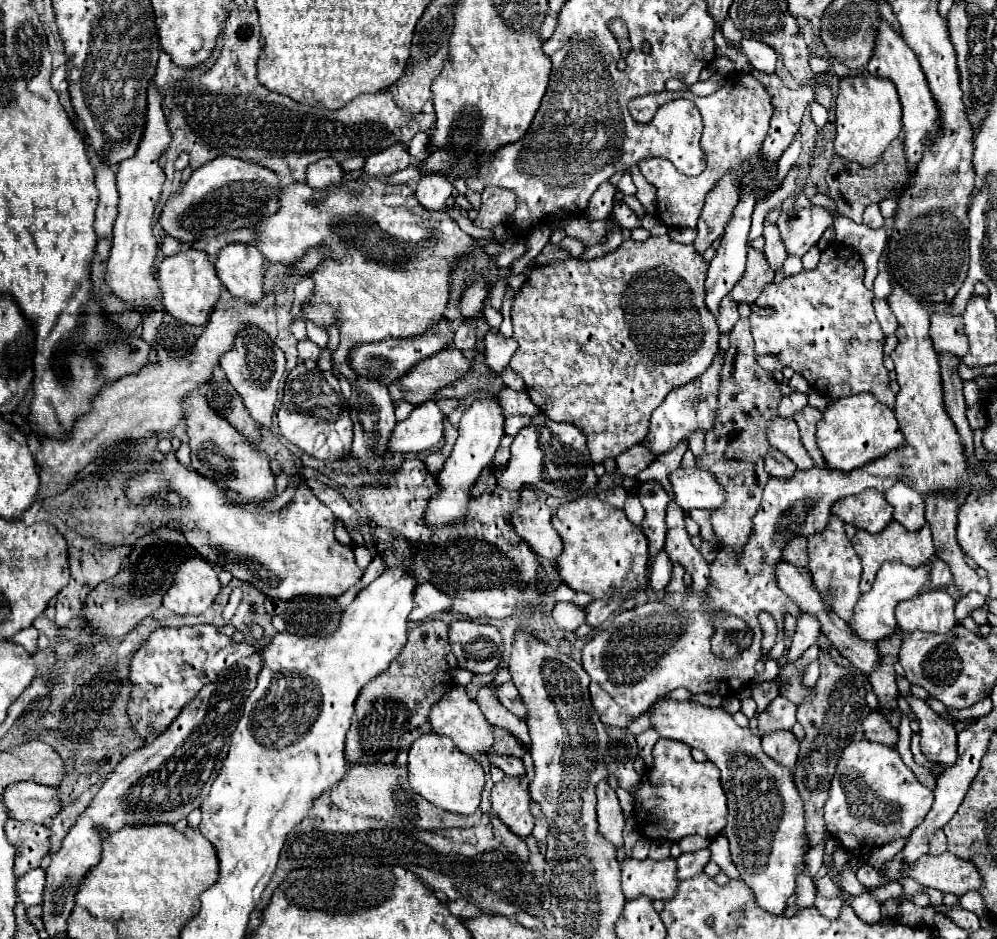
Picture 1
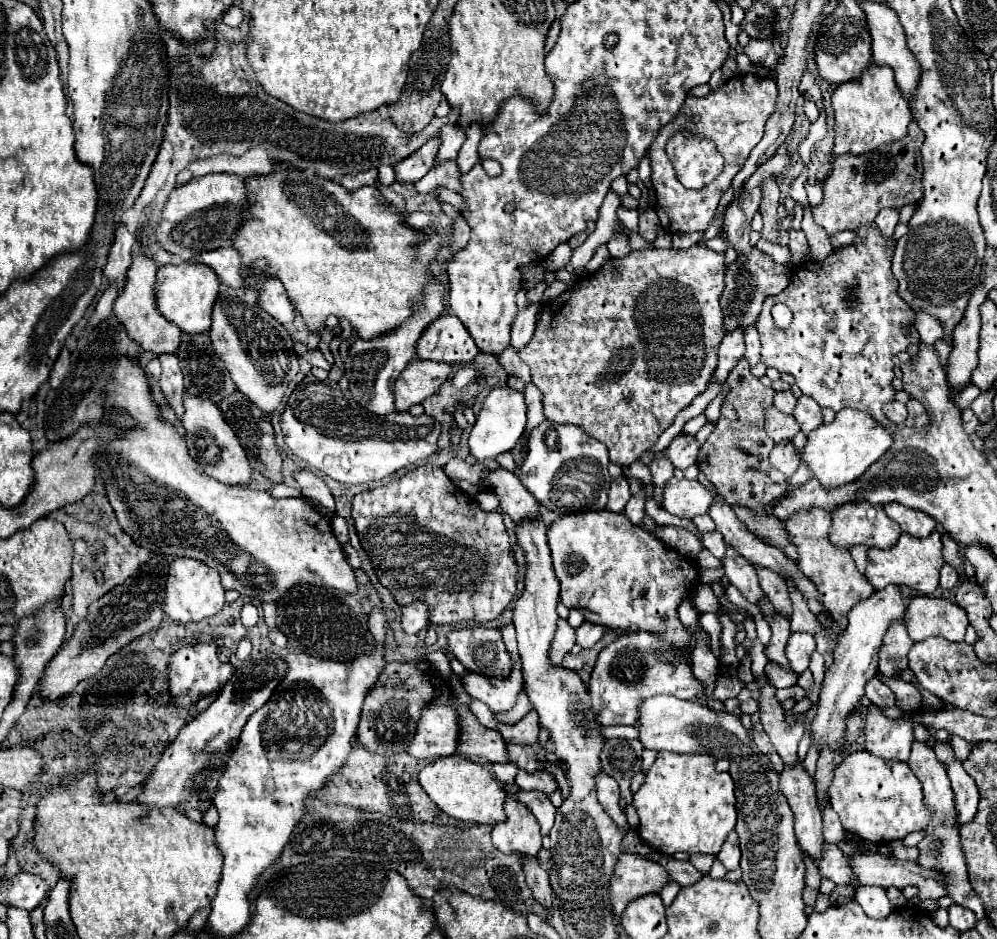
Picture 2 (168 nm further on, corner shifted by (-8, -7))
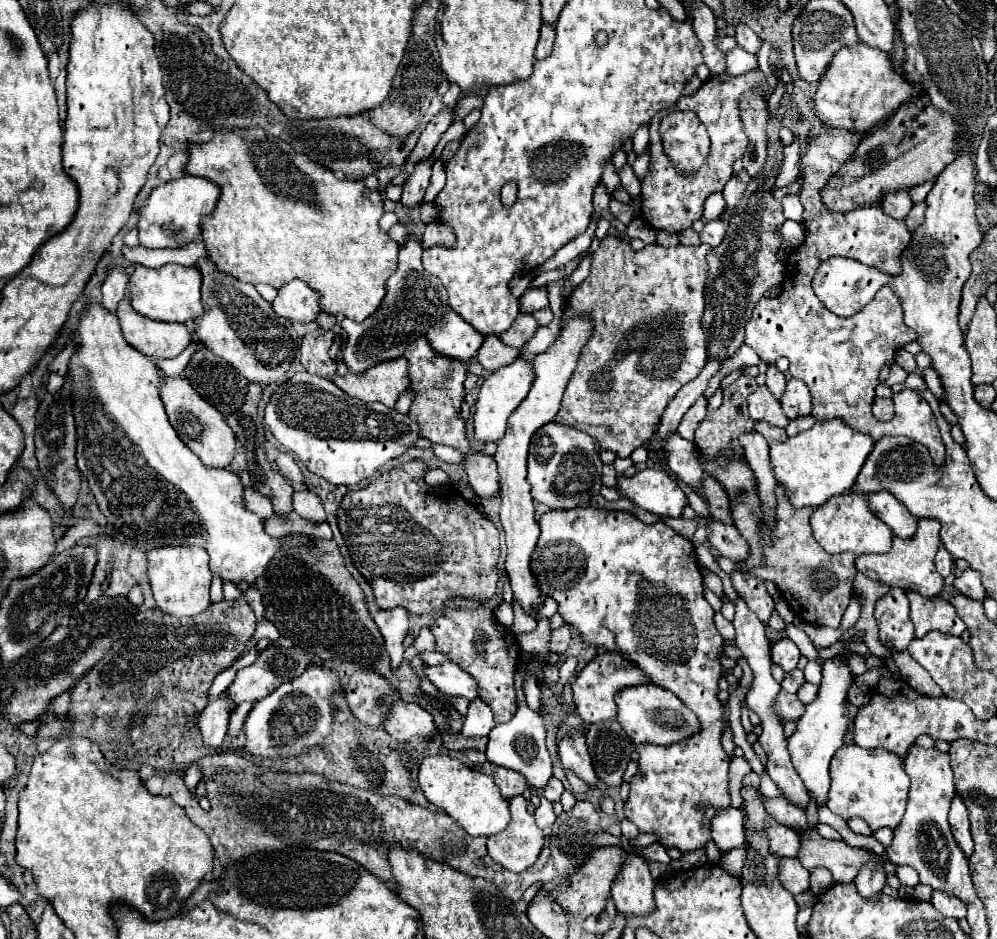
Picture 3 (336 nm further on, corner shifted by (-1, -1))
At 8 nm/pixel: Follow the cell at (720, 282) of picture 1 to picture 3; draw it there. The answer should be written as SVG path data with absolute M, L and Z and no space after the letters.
M743 169L739 175L735 173L735 175L727 181L727 185L725 185L725 189L723 189L723 197L725 197L727 207L733 207L733 205L739 203L739 199L741 199L741 195L743 195L745 187L747 187L747 171Z

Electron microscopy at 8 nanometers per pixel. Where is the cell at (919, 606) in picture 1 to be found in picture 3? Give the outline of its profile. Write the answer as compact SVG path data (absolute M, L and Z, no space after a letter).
M905 591L911 607L911 621L915 625L915 637L937 629L947 635L961 635L965 623L959 619L949 601L941 597L923 597L915 591Z

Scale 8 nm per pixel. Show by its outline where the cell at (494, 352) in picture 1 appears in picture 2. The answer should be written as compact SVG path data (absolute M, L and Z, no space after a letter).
M520 289L516 293L516 305L518 305L518 315L512 321L512 331L510 331L510 345L520 351L528 345L528 341L534 335L534 325L536 325L536 317L538 317L538 309L540 303L530 303L526 299L524 289Z

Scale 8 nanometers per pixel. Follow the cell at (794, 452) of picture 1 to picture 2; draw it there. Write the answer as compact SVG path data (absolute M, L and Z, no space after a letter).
M772 407L766 413L766 433L774 443L792 441L798 431L800 431L800 425L796 423L796 419L792 415L780 413L776 407Z

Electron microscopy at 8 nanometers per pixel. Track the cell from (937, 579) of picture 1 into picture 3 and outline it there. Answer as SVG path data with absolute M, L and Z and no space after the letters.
M943 545L939 547L937 557L935 557L935 569L939 571L941 577L947 577L951 573L951 569L953 569L953 557L951 557L951 553Z

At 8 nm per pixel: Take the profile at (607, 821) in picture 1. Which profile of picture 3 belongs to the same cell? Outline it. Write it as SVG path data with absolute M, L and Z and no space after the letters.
M571 729L559 743L559 757L563 763L563 769L571 769L575 771L575 775L579 775L585 783L589 783L589 787L597 785L597 775L593 771L591 765L591 757L587 753L587 745L585 745L585 735L577 729Z

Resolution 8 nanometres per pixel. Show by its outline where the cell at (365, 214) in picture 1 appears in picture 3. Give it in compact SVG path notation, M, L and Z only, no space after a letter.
M263 129L215 133L213 139L191 145L187 155L183 171L205 177L221 189L213 213L201 223L207 253L219 271L243 283L267 283L275 288L276 282L283 285L287 277L297 277L321 293L327 313L343 313L357 323L365 321L379 307L385 295L385 281L393 273L393 263L397 263L399 247L377 225L383 215L383 199L377 195L377 189L365 187L363 181L337 179L327 167L293 151L281 139L269 137Z

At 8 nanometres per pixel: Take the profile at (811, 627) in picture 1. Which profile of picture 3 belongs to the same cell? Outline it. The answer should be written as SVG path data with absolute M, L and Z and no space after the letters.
M783 637L779 639L773 647L771 647L771 659L775 665L779 665L783 671L793 671L797 667L797 661L801 657L801 651L797 649L797 645L789 639Z

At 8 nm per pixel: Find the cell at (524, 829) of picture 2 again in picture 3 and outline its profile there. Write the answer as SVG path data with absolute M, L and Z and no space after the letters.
M523 795L513 797L509 805L511 821L503 833L487 839L487 853L501 867L513 873L521 873L537 861L545 837L543 831L537 827L535 817L529 813Z

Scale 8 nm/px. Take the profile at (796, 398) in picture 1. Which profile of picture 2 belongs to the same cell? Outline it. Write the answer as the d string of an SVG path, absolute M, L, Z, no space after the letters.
M778 391L774 395L774 407L786 415L792 415L796 407L796 397L792 395L792 391Z

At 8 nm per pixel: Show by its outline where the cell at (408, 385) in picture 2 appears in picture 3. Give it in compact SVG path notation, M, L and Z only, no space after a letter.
M403 357L377 363L371 369L363 371L361 375L349 371L343 377L335 373L329 379L355 399L361 399L365 403L379 401L389 407L393 407L397 397L405 393L405 389L409 387L409 371L407 361Z

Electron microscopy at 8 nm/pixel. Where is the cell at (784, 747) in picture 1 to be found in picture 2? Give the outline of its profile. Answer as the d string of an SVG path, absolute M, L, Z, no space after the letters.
M800 759L794 765L784 765L784 771L780 773L780 791L786 795L794 813L798 845L814 865L820 867L824 853L822 813L818 813L818 807L814 805L814 781Z

